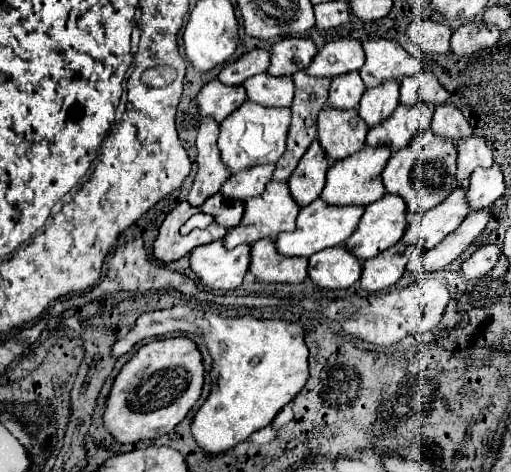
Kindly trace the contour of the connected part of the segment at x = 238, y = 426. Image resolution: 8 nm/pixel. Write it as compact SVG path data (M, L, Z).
M176 305L140 315L132 331L114 343L112 357L130 353L144 339L166 337L170 331L200 333L214 359L210 395L192 421L192 435L206 453L228 451L246 441L254 431L270 425L278 411L306 385L308 347L304 343L304 329L300 323L284 319L220 317L210 311Z

